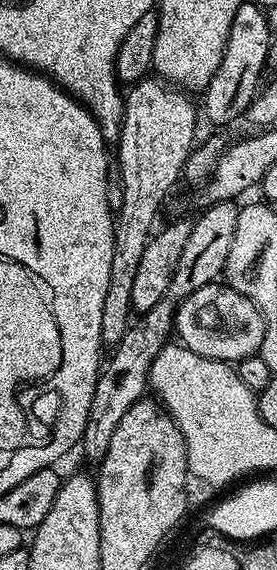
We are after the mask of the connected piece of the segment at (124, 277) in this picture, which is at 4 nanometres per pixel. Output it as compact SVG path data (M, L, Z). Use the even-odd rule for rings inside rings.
M155 76L143 78L140 82L136 82L134 86L126 91L125 101L123 104L123 127L119 129L119 140L117 149L119 149L119 178L123 181L123 199L117 202L117 217L115 218L115 243L113 244L113 264L109 264L109 292L105 292L105 308L101 308L101 336L104 343L114 344L121 340L121 336L125 336L125 332L130 328L133 321L133 311L131 301L133 300L133 276L137 276L137 267L141 264L141 256L147 247L147 241L151 238L153 231L156 229L155 217L159 214L159 209L163 206L163 201L171 194L171 189L183 178L183 166L187 163L187 158L191 155L193 147L196 145L195 138L195 110L197 114L197 106L191 103L192 95L184 92Z

